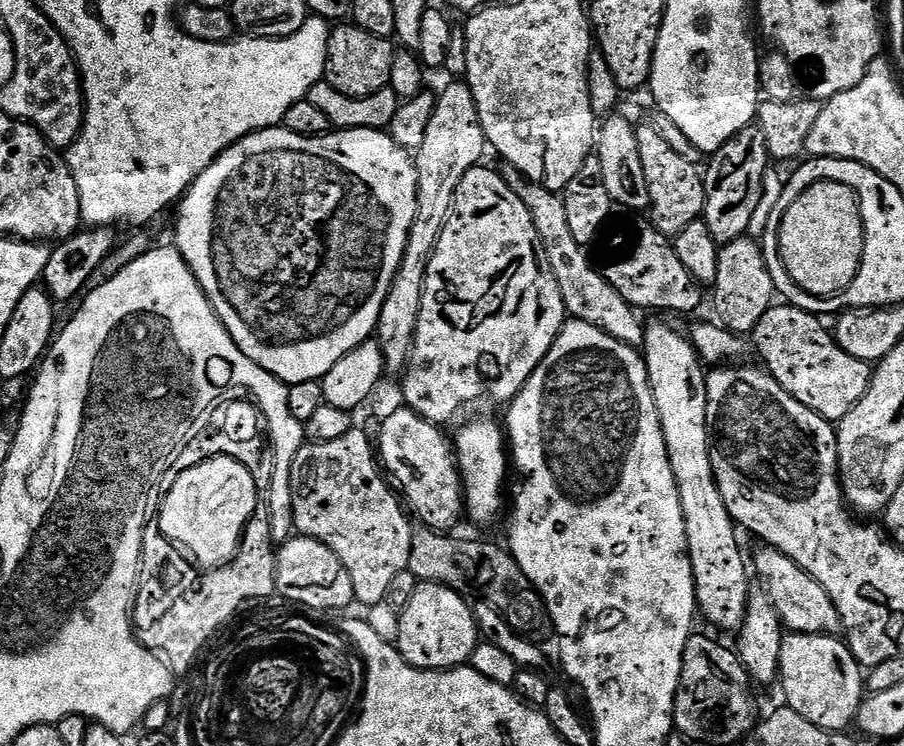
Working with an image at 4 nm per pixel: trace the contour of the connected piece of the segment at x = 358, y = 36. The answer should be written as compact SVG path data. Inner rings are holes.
M340 22L328 33L324 80L352 99L366 98L390 85L390 69L394 66L397 45L389 37L370 34L354 22Z

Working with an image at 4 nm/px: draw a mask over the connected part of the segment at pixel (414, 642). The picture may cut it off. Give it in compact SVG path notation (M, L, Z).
M420 582L410 606L400 613L400 633L395 643L406 663L415 668L443 670L467 665L481 640L473 605L465 597L441 584Z

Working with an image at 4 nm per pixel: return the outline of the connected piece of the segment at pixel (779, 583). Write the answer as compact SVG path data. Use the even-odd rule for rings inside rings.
M767 546L761 547L761 549L756 556L754 572L755 575L756 572L760 575L760 580L764 583L761 584L763 591L768 593L774 610L780 616L781 625L789 633L801 632L815 636L839 637L844 623L834 602L830 602L830 594L826 594L826 590L822 590L822 586L818 586L818 582L814 578L810 578L810 574L806 574L806 570L802 570L778 549Z

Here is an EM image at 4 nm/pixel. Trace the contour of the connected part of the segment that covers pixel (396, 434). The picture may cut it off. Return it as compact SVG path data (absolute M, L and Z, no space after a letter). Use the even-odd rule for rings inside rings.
M399 406L384 420L378 440L378 456L382 468L393 481L400 483L399 491L415 519L437 530L452 530L465 515L466 501L462 495L462 485L454 448L443 436L441 429L407 406Z

